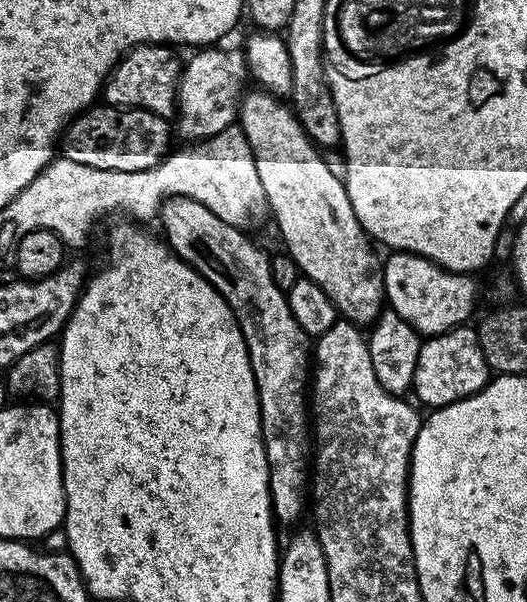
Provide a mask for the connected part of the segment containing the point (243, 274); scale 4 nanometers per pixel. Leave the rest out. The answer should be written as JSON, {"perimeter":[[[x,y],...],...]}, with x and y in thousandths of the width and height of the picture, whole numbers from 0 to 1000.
{"perimeter":[[[351,326],[315,329],[302,346],[298,369],[309,374],[306,389],[326,419],[397,465],[397,472],[404,472],[404,478],[435,505],[457,545],[491,653],[499,736],[510,771],[514,846],[531,869],[560,867],[575,854],[575,832],[581,836],[586,827],[586,603],[594,595],[586,556],[575,550],[571,538],[564,538],[564,532],[556,532],[543,487],[526,478],[518,465],[509,417],[499,417],[472,390],[461,389],[469,385],[442,372],[427,372],[427,365],[397,352],[389,339],[374,339],[374,332]]]}

